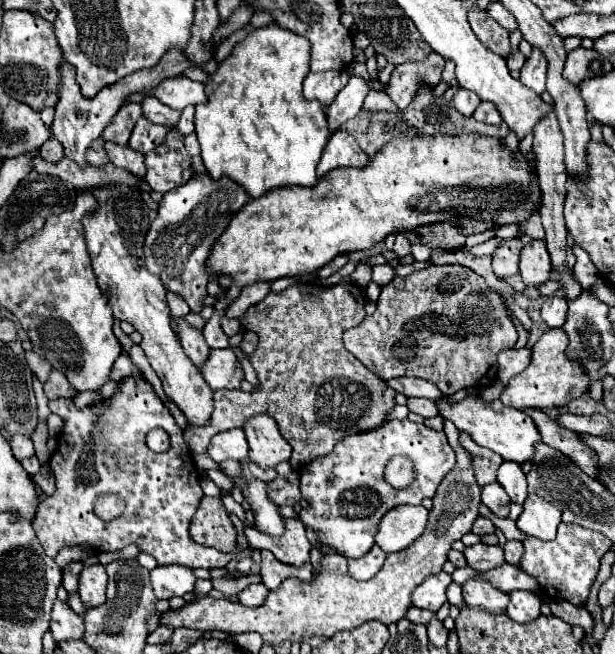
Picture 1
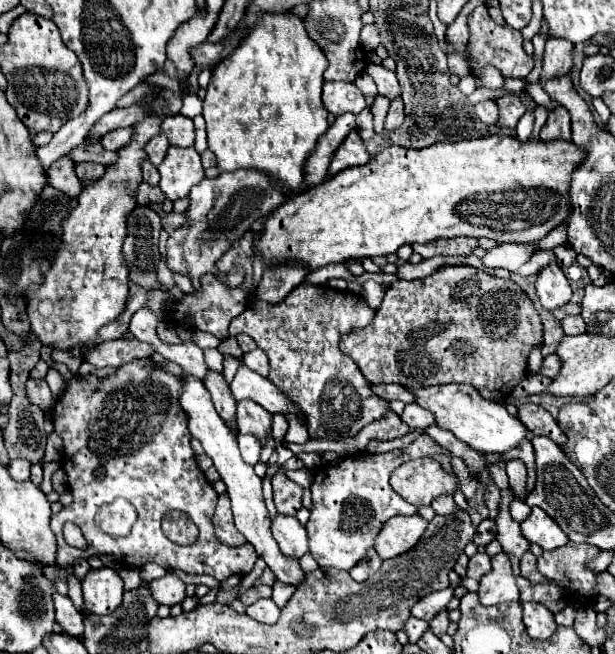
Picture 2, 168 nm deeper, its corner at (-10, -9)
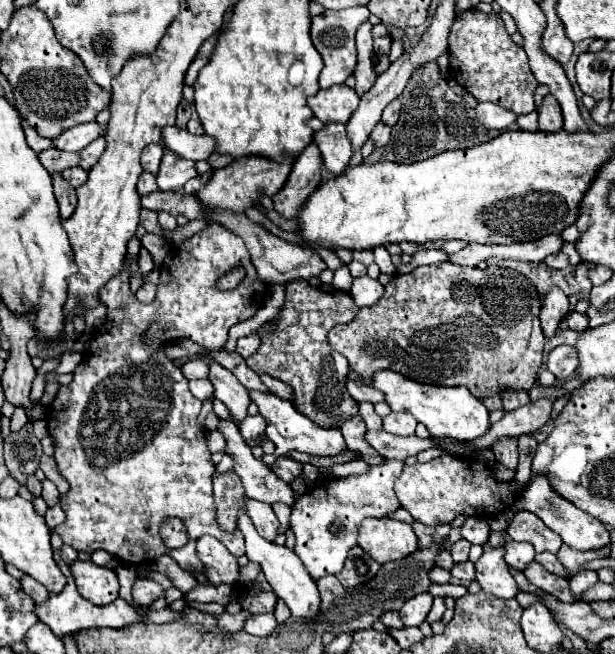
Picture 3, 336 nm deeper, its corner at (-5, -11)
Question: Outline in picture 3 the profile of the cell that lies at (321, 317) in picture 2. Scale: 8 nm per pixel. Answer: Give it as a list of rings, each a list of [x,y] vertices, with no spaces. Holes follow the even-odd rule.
[[[293,280],[287,284],[287,298],[285,298],[283,310],[279,314],[279,320],[273,320],[277,330],[273,334],[257,332],[261,336],[261,348],[253,356],[249,356],[245,362],[257,374],[271,374],[273,378],[287,382],[295,390],[295,400],[293,400],[295,408],[301,414],[305,414],[309,420],[313,420],[315,424],[319,424],[323,428],[339,428],[347,418],[351,418],[359,410],[359,404],[349,396],[349,392],[345,388],[349,364],[347,364],[345,356],[341,356],[329,348],[327,332],[337,324],[351,322],[357,312],[359,312],[359,306],[353,302],[353,298],[347,292],[341,292],[341,290],[323,292],[319,288],[310,286],[306,280]]]

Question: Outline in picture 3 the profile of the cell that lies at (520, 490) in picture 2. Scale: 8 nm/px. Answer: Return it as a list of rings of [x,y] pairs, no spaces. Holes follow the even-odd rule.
[[[503,436],[499,440],[493,442],[491,446],[497,462],[505,464],[507,468],[517,468],[517,438],[511,438],[511,436]]]

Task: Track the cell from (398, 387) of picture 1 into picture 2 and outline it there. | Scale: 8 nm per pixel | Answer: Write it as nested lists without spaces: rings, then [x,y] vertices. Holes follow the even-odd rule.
[[[378,384],[374,386],[374,392],[384,400],[402,400],[402,402],[414,402],[414,394],[406,386],[398,384]]]

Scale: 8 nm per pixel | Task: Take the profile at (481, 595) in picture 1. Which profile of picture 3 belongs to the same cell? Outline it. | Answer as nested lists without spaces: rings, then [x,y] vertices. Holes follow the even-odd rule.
[[[489,542],[483,546],[481,558],[475,562],[477,582],[481,584],[483,592],[493,594],[497,598],[515,598],[517,584],[509,572],[509,566],[503,560],[505,548],[493,548]]]

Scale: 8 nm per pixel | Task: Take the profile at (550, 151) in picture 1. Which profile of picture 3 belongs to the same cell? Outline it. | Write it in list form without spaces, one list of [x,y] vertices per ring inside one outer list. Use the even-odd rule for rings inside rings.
[[[545,96],[541,106],[537,108],[539,112],[539,130],[541,132],[557,132],[563,128],[563,116],[561,116],[561,106],[553,96]]]

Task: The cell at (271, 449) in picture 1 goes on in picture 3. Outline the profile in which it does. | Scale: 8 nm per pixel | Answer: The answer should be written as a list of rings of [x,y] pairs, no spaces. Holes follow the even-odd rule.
[[[217,362],[209,364],[209,380],[215,388],[215,398],[221,400],[229,412],[243,420],[247,416],[247,406],[249,406],[249,392],[247,388],[223,366]]]

